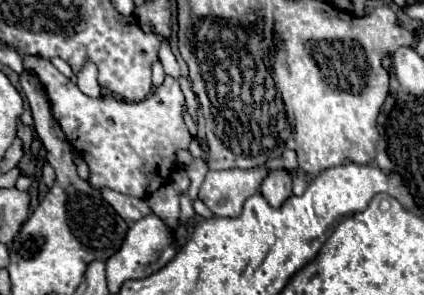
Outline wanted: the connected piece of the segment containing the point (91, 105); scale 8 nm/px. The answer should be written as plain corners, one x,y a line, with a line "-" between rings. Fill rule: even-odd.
23,56
23,66
45,86
51,114
71,144
77,144
73,146
75,152
89,164
89,182
95,188
107,186
121,194
147,198
169,182
177,166
175,152
187,148
191,142
191,134
181,118
185,98
175,78
165,76
165,82
141,102
123,102
115,98
93,100
41,56

